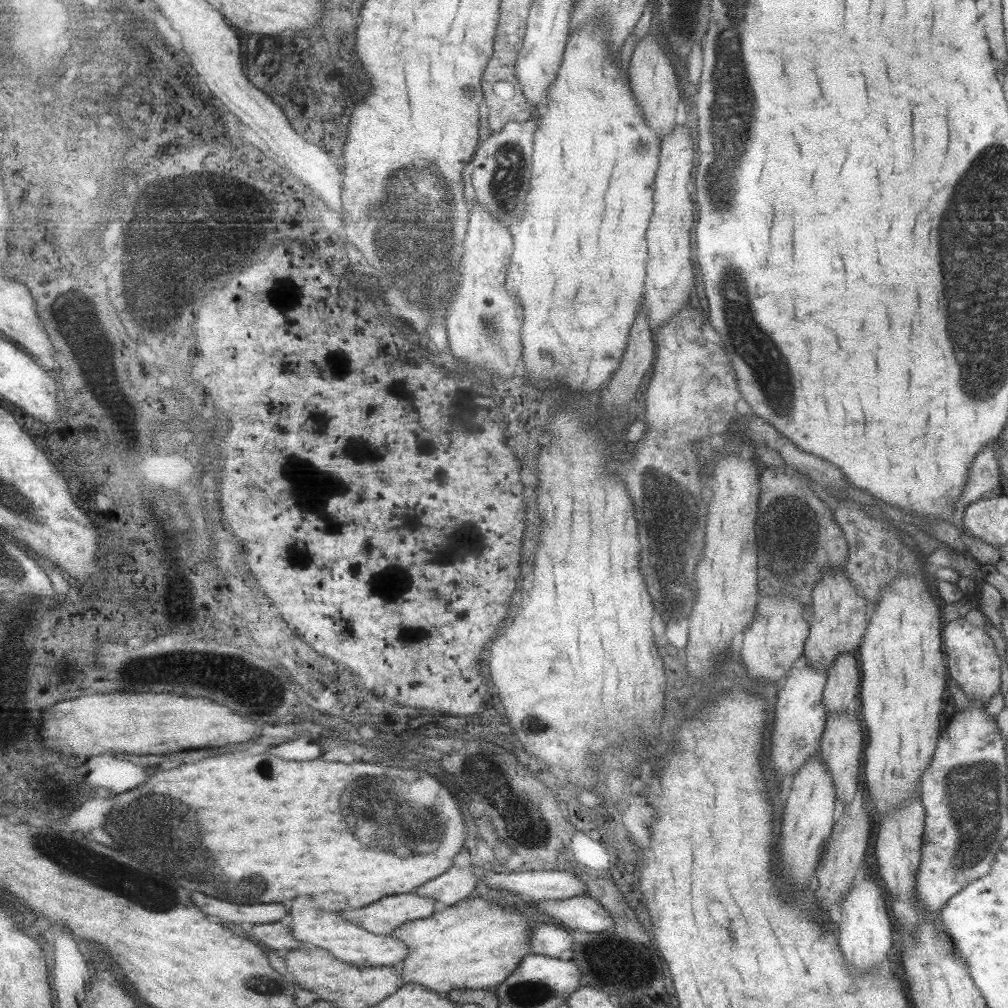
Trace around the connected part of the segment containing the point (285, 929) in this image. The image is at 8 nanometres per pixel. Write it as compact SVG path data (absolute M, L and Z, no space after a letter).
M287 921L253 925L253 928L246 934L267 949L281 950L285 948L290 951L305 944L293 936L293 929Z

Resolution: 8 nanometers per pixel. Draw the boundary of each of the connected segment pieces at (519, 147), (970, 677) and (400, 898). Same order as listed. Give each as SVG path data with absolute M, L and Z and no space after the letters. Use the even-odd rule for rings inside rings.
M537 117L523 122L511 121L505 125L501 132L492 132L486 135L478 148L472 162L472 184L475 188L477 201L480 202L501 224L513 229L516 228L529 207L527 194L530 194L532 177L534 174L534 142L535 133L538 132L540 122Z
M964 617L946 622L941 631L943 652L947 656L946 673L968 700L987 705L991 696L1000 690L1001 660L995 651L995 644L984 630L969 623Z
M413 892L391 895L366 907L337 913L372 934L392 935L407 922L433 916L435 901Z

